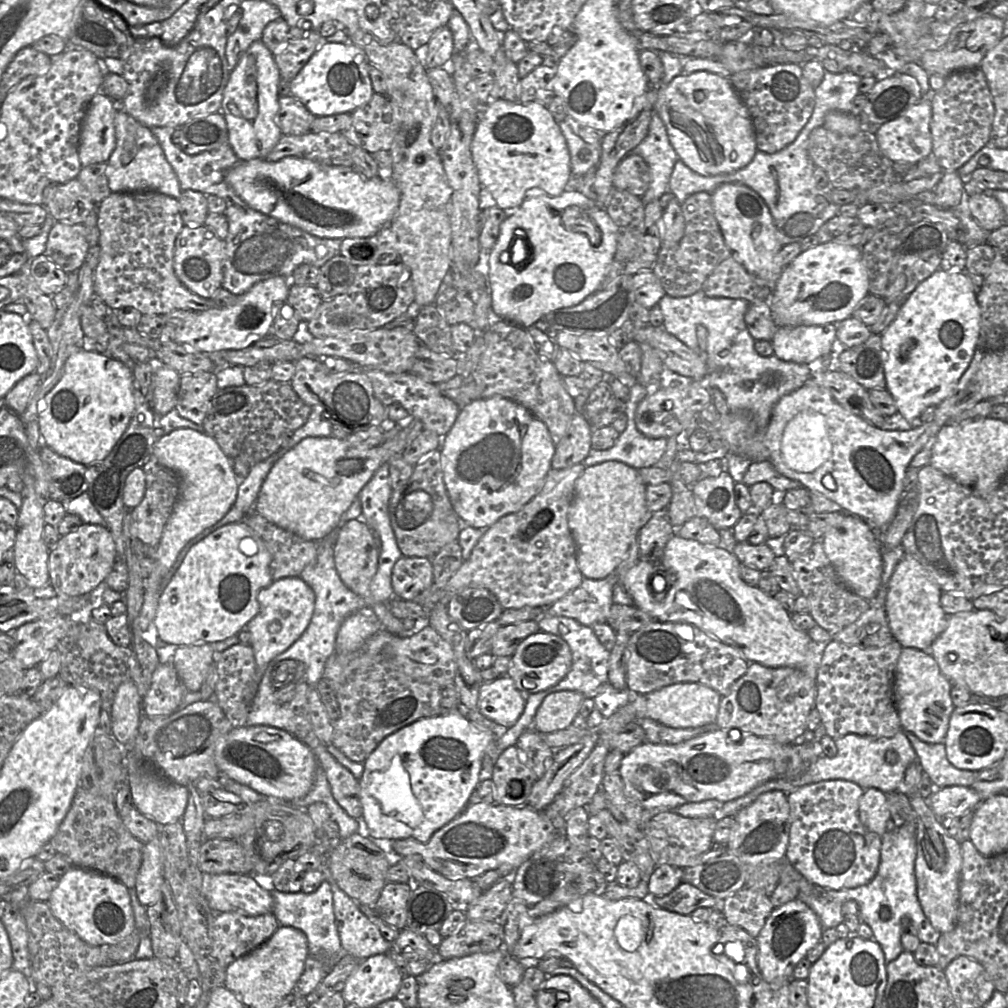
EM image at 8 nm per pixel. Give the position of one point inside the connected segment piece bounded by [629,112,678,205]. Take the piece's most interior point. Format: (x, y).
(656, 150)

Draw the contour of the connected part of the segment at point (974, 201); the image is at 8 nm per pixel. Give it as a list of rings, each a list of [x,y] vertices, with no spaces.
[[[982,193],[966,197],[966,208],[975,221],[987,231],[995,231],[1006,223],[1005,211],[993,196]]]

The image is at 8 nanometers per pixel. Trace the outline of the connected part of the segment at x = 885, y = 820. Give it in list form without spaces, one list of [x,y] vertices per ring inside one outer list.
[[[867,788],[859,799],[859,819],[868,830],[882,836],[896,826],[891,819],[885,792],[877,788]]]

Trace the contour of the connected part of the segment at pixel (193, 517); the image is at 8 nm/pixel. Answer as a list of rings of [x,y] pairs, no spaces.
[[[178,428],[157,439],[153,446],[153,455],[161,465],[177,475],[179,497],[165,524],[155,568],[145,581],[144,603],[138,617],[138,625],[142,631],[146,631],[154,621],[163,591],[162,580],[174,565],[179,553],[191,539],[212,527],[227,514],[236,500],[241,482],[233,470],[232,459],[223,452],[216,440],[207,433],[191,428]]]

